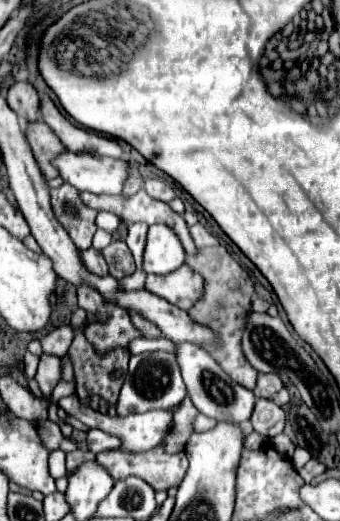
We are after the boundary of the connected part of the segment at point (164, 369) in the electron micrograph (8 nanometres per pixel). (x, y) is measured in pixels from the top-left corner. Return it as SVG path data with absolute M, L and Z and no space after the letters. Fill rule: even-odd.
M152 351L152 353L140 353L130 357L130 371L124 381L120 399L118 399L118 415L128 413L144 413L152 409L168 409L172 405L178 405L186 397L186 385L180 375L180 365L176 361L176 355L166 351Z

